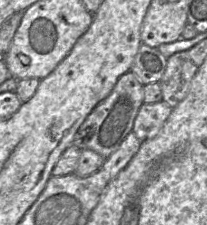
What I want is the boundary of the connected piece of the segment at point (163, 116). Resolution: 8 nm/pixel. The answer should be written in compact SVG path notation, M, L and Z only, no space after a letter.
M164 101L143 103L135 118L132 132L140 141L155 137L172 112L172 108Z

